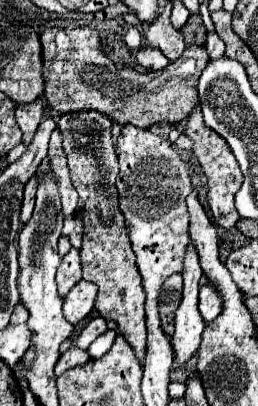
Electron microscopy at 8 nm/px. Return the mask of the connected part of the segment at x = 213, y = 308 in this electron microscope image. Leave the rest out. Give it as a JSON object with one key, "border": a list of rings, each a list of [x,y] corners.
{"border":[[[205,284],[199,292],[199,312],[205,322],[211,322],[221,314],[221,298],[209,284]]]}

